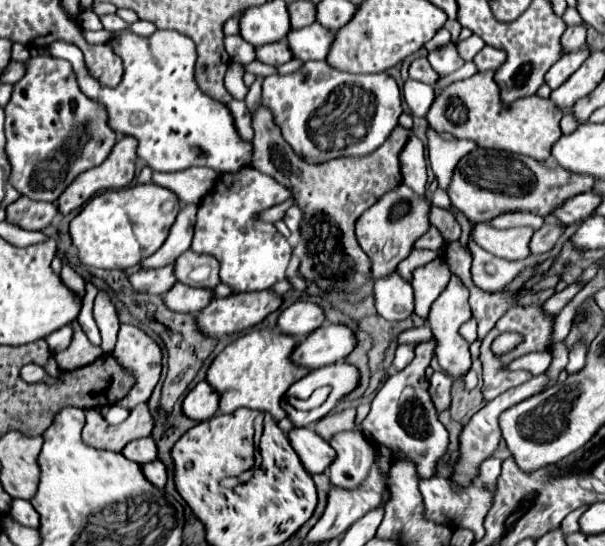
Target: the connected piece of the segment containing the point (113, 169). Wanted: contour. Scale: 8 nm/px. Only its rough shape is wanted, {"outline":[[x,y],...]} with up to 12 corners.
{"outline":[[123,136],[103,164],[79,174],[59,196],[59,214],[135,176],[137,140]]}

